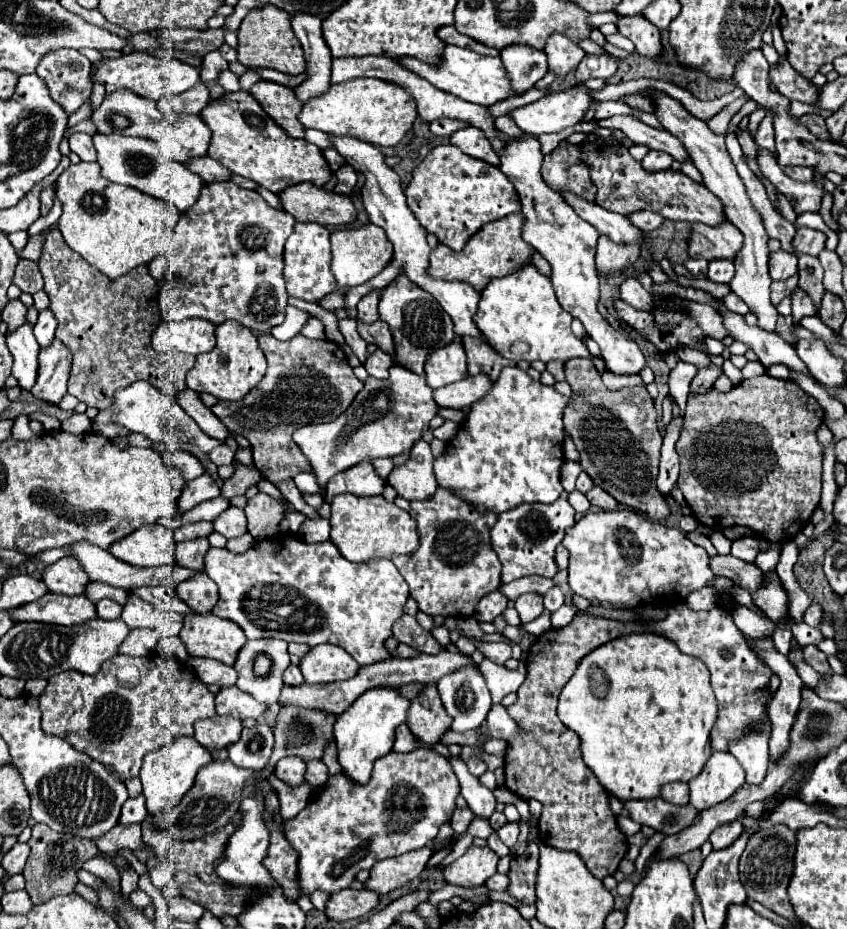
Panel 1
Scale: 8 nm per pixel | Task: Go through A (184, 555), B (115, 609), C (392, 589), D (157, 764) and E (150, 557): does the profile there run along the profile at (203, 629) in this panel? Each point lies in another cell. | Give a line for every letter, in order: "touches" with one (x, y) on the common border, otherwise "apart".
A: apart
B: apart
C: touches (231, 621)
D: apart
E: apart

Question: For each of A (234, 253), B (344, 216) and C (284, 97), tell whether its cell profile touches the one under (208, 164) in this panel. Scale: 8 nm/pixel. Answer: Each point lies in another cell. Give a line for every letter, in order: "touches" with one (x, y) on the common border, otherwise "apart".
A: touches (217, 181)
B: apart
C: apart

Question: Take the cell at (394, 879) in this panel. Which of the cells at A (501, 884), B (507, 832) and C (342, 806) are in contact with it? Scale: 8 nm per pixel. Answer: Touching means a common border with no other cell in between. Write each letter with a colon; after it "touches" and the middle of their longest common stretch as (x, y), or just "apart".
A: apart
B: apart
C: touches (398, 855)

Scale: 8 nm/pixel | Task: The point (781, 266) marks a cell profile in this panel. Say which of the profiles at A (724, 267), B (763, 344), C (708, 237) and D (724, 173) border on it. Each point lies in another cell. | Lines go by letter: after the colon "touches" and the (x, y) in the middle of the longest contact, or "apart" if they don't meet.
A: apart
B: apart
C: apart
D: touches (768, 268)

